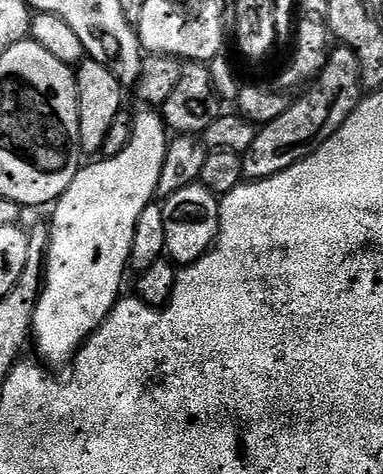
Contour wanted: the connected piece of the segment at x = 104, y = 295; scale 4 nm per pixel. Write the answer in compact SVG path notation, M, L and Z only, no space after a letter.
M156 111L135 114L132 117L132 141L118 155L96 159L93 165L85 164L80 173L66 187L66 191L55 202L52 213L52 238L48 241L48 274L42 277L40 300L31 336L40 352L39 360L52 365L67 366L80 352L84 343L99 329L116 302L121 300L120 288L124 285L124 272L129 272L132 260L134 231L138 219L146 207L153 204L158 187L158 175L162 175L162 163L170 140L170 130L163 116Z

